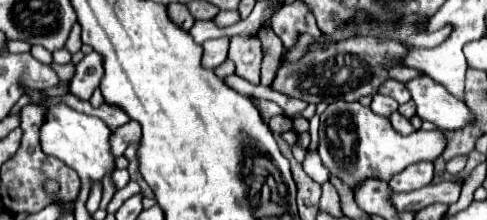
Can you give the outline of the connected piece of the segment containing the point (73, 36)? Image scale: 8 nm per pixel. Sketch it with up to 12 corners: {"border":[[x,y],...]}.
{"border":[[80,26],[72,28],[66,50],[76,54],[82,46],[80,40]]}

